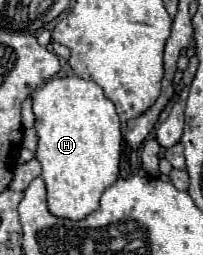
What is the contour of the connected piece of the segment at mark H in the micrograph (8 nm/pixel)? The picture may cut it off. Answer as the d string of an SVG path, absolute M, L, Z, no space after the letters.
M71 75L71 77L51 77L47 83L37 87L33 93L33 113L35 113L35 131L39 137L35 157L43 167L41 177L47 185L49 211L57 217L79 221L99 207L101 193L117 179L119 173L123 137L115 105L103 95L97 83Z

